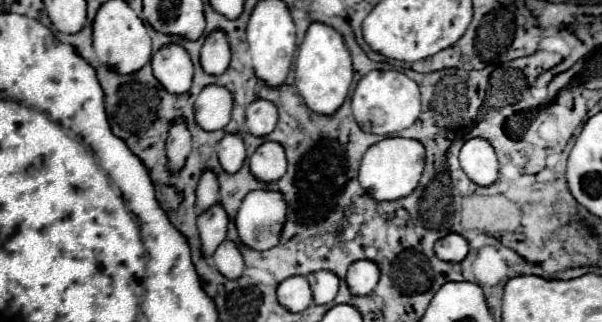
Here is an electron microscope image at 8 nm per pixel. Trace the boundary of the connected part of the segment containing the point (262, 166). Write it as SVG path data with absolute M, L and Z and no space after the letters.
M263 143L251 157L249 157L249 171L255 179L263 183L273 183L285 175L287 159L285 151L279 143Z

